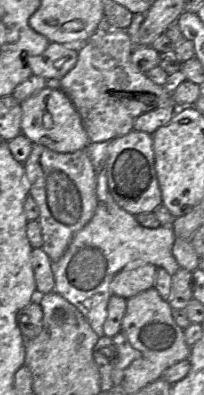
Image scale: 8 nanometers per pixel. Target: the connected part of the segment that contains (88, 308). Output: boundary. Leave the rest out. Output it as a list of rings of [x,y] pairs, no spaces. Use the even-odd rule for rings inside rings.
[[[109,142],[89,143],[84,148],[96,174],[97,207],[92,219],[74,235],[62,257],[52,263],[54,291],[82,313],[99,337],[104,335],[103,324],[113,294],[110,284],[127,264],[153,264],[164,268],[170,276],[181,268],[172,253],[176,239],[172,226],[143,227],[133,214],[122,209],[113,199],[107,181],[108,144]]]

